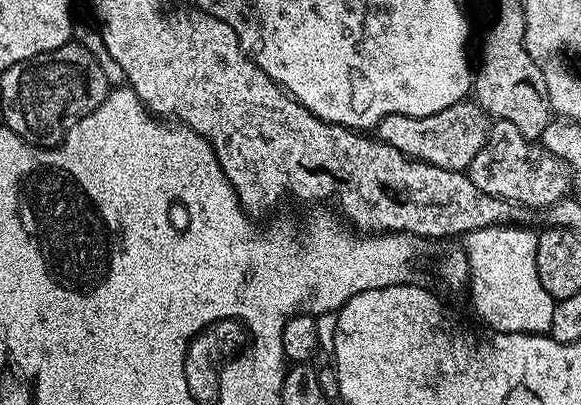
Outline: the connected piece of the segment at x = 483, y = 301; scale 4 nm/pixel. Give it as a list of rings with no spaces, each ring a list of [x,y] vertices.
[[[492,224],[483,230],[464,233],[463,247],[469,263],[469,286],[467,295],[473,299],[477,316],[493,332],[526,332],[532,336],[548,334],[551,330],[556,303],[539,282],[539,270],[535,270],[537,232],[529,226],[516,224]]]

